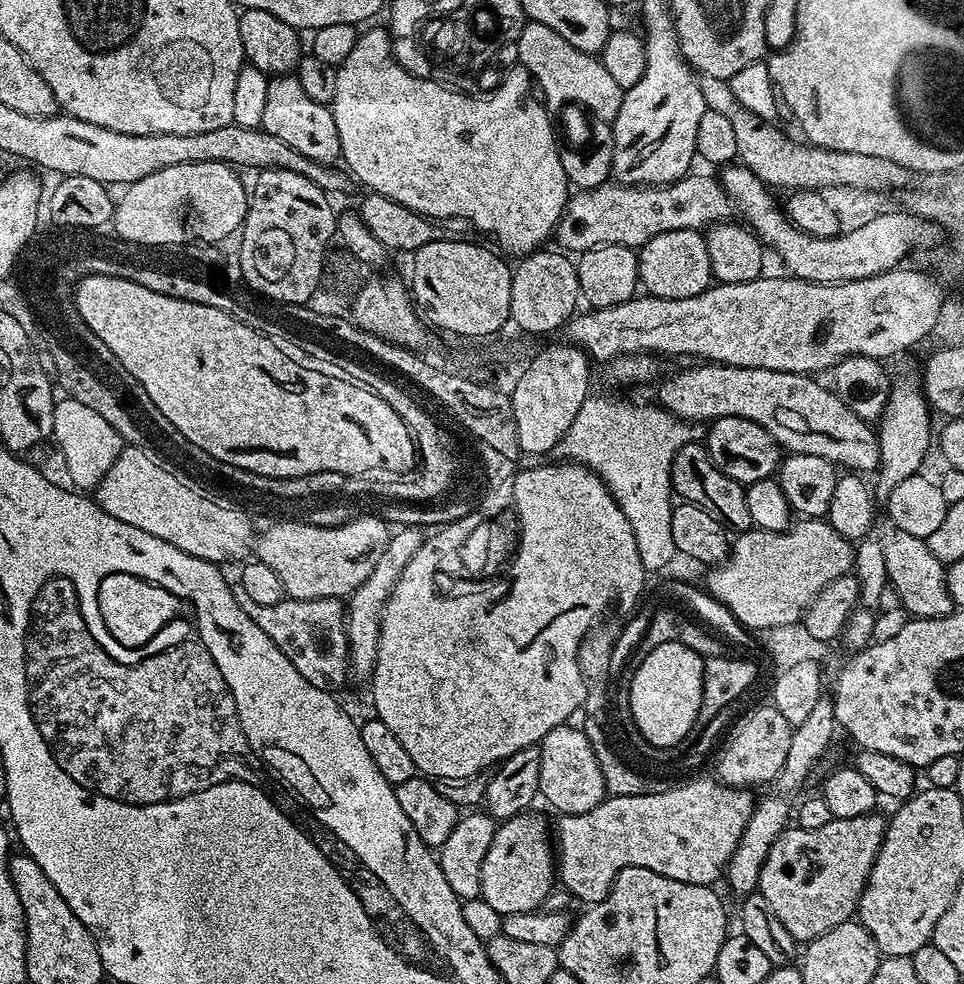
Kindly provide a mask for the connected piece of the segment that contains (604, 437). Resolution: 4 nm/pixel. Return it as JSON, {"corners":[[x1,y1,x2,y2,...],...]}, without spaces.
{"corners":[[596,394,589,395,586,402,582,402,582,410,578,410,578,414,574,414,574,422,570,422,570,430,566,430,566,434,561,438,554,449,555,455,561,461,571,462,574,464,582,464,584,467,590,469,592,472,597,472,602,478,602,482,610,490,610,494,618,502,618,506,622,510,622,514,626,514,626,519,630,522,630,530,634,530,634,542,638,542,638,554,642,558,642,566,645,573,652,574,652,572,660,572,672,559,677,559,678,553,674,546,674,534,670,531,670,518,672,517,672,509,674,507,674,493,672,490,672,463,678,454,678,450,682,450,682,446,693,443,694,436,692,436,693,425,686,420,680,420,673,416,672,413,667,412,665,408,653,406,648,404,631,404,628,400,615,400,612,396,596,396]]}

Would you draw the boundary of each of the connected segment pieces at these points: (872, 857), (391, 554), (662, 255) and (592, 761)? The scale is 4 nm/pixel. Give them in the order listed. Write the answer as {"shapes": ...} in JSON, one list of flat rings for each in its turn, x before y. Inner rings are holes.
{"shapes":[[[871,811,858,818,832,819,818,830,789,826,777,838,774,846,770,846,766,862,762,862,758,895,766,898,766,906,770,906,774,918,778,918,778,922,782,922,786,930,790,930,796,941,807,942,818,938,834,930,834,926,842,926,842,922,856,916,856,908,870,878,870,870,874,866,878,850,884,845,886,820,885,817,876,815,875,811]],[[397,527,389,535,386,550,382,550,382,558,378,558,378,566,374,566,370,578,366,578,366,582,362,582,362,586,358,586,358,590,354,590,351,596,347,597,344,630,348,635,348,662,355,675,357,672,364,678,371,677,380,633,380,611,384,609,394,582,406,568,406,562,418,552,425,539,425,533,419,527]],[[670,230,666,234,658,234,658,238,650,238,638,249,640,258,640,284,643,291,658,298,694,298,694,294,702,294,712,287,714,277,710,264,710,250,706,250,703,231]],[[571,723,559,724,546,738,541,740,538,747,542,758,542,774,540,775,540,796,552,808,557,808,557,813,566,816,577,816,594,810,606,798,602,766,598,766,596,751,590,746,586,734,579,728,572,728]]]}

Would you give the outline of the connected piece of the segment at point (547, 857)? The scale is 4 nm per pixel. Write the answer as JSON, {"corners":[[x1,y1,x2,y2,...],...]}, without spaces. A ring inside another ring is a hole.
{"corners":[[529,810,520,815,503,821,494,834,494,842,490,842,490,850,486,850,486,858,482,861,482,886,480,899,502,917,523,912,535,912,540,904,552,892,552,880,558,876,558,860,554,855,554,844,550,832,544,829,544,824,535,816,535,811]]}

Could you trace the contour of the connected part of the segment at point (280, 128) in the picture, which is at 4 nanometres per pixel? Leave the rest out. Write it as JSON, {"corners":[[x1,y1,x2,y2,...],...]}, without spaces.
{"corners":[[281,74,269,79,262,127,264,131,274,134,274,138,282,138,286,146,298,150,298,154,306,154,306,158,314,162,335,165,341,159,338,126,334,126,331,107,309,98,295,75]]}

